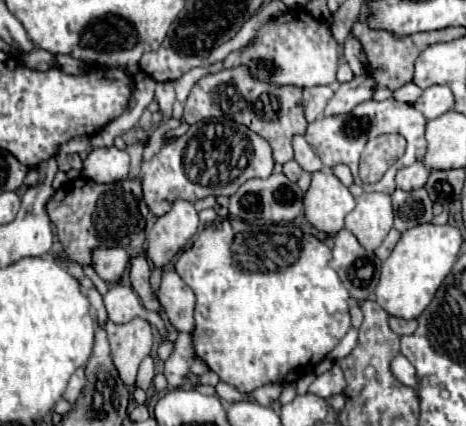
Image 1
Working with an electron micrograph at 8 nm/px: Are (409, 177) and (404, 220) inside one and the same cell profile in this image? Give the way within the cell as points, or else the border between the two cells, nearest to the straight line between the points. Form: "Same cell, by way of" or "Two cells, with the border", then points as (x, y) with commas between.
Two cells, with the border (396, 188), (411, 191), (425, 187)

